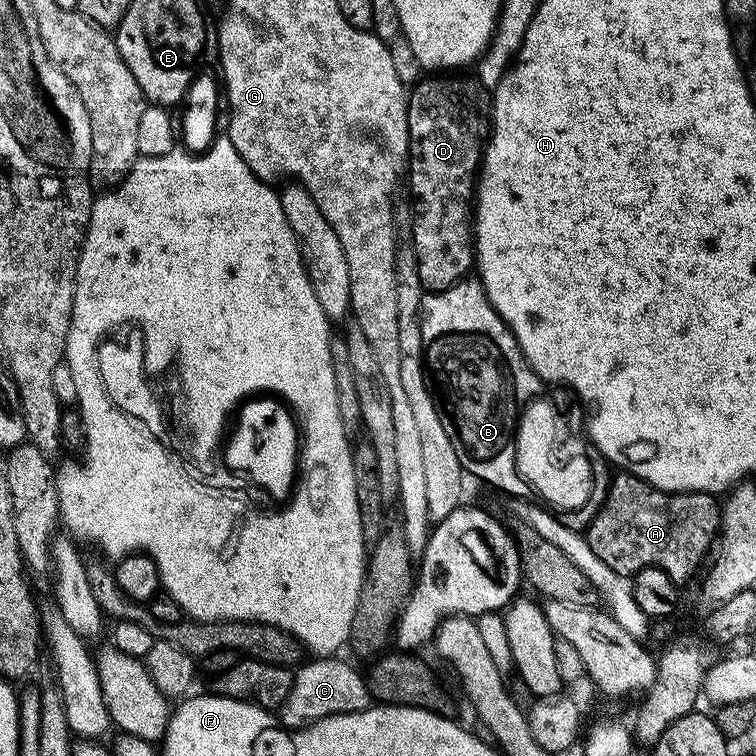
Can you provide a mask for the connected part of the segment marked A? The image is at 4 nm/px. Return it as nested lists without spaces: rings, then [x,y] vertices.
[[[617,471],[611,477],[605,501],[594,514],[586,529],[590,550],[618,575],[629,578],[644,568],[660,568],[670,579],[683,582],[696,572],[700,559],[713,547],[720,526],[717,497],[710,492],[667,492],[647,484],[631,472]]]

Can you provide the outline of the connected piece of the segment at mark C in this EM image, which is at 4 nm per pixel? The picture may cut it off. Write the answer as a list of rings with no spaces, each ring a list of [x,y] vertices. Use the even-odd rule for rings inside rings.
[[[312,658],[309,664],[301,663],[293,671],[290,694],[286,694],[286,702],[278,709],[278,719],[283,727],[289,730],[306,728],[322,718],[354,714],[370,707],[373,698],[361,669],[359,672],[346,661],[336,659],[340,658]]]

